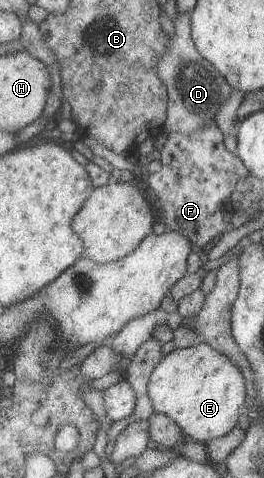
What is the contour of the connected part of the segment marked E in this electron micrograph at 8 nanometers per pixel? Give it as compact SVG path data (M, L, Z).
M203 341L167 354L150 375L148 394L155 413L171 416L186 439L205 444L238 425L237 419L245 411L246 381L231 359Z

